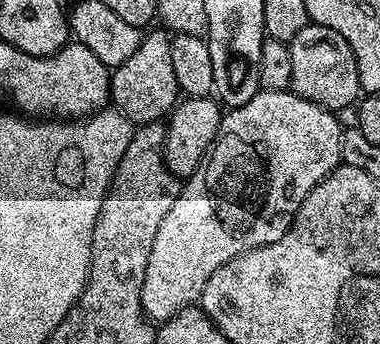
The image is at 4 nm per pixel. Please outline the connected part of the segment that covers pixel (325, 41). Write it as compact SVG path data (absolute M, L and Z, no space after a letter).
M311 23L307 27L303 27L303 31L299 31L299 35L295 35L295 39L289 42L289 50L291 51L289 89L303 99L324 109L342 111L341 109L347 108L349 104L352 106L362 96L363 90L359 83L359 67L355 63L355 55L347 43L347 39L343 39L343 35L339 35L339 31L331 31L331 27Z

